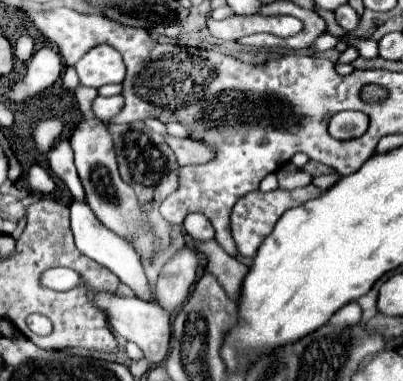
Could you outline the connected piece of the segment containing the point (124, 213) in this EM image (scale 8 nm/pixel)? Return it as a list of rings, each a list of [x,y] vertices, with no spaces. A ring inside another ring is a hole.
[[[77,86],[75,98],[79,102],[79,110],[83,114],[83,120],[73,130],[73,152],[75,152],[75,166],[79,172],[79,178],[85,188],[85,200],[95,212],[95,216],[115,234],[129,240],[135,250],[143,256],[153,256],[155,248],[155,232],[147,224],[147,218],[143,218],[143,210],[137,204],[137,196],[129,184],[125,184],[119,176],[115,148],[111,142],[111,134],[107,130],[107,124],[103,124],[99,118],[95,118],[95,112],[91,110],[91,104],[97,96],[95,88]]]

